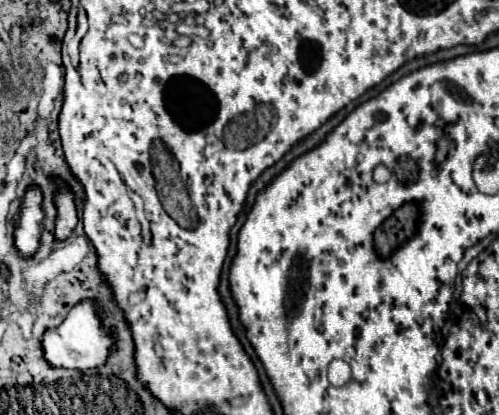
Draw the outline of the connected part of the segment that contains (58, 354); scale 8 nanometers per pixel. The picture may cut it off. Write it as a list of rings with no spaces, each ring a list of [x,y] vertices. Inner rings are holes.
[[[93,298],[83,300],[83,326],[77,318],[65,318],[59,328],[47,330],[43,336],[43,348],[45,348],[45,360],[49,364],[59,366],[59,368],[75,368],[75,370],[91,370],[99,368],[107,362],[115,348],[115,332],[111,326],[103,324],[101,318],[101,308]],[[83,330],[83,334],[81,334]]]

